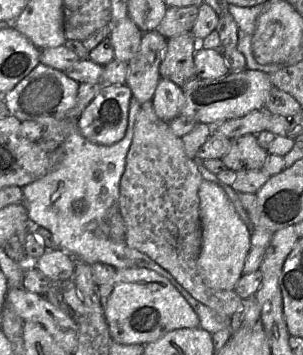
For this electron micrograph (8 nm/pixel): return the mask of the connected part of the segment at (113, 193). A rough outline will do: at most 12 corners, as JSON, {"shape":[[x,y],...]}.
{"shape":[[140,103],[102,145],[70,118],[63,157],[22,187],[30,223],[87,264],[167,278],[214,334],[229,327],[174,276],[108,234]]}

